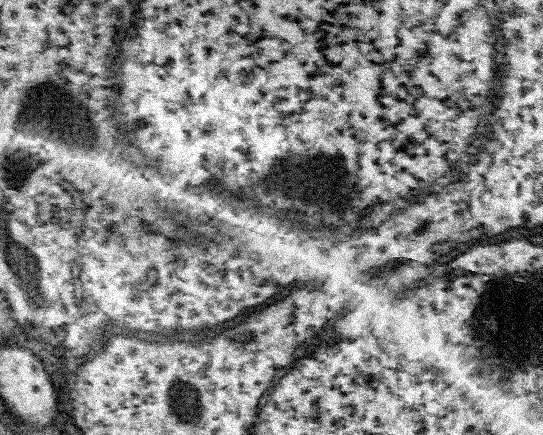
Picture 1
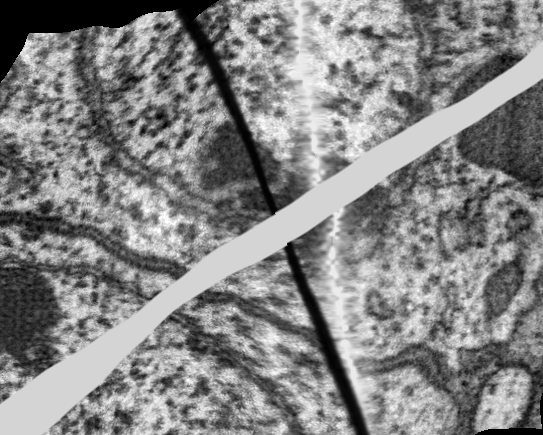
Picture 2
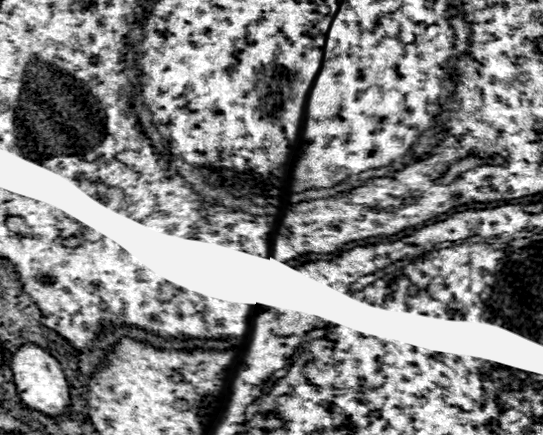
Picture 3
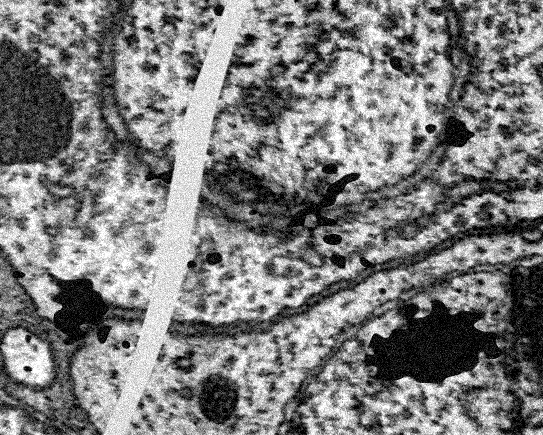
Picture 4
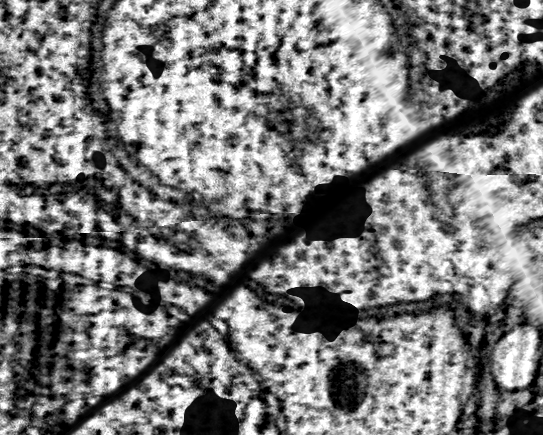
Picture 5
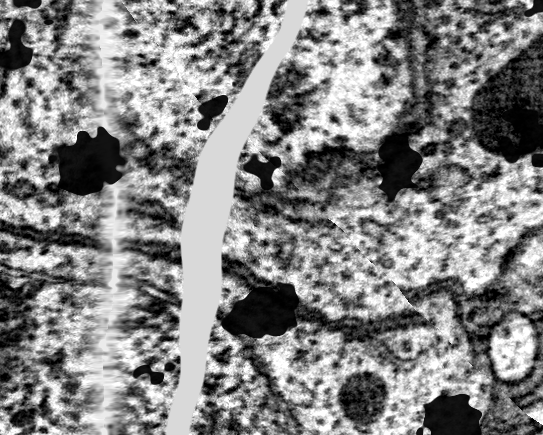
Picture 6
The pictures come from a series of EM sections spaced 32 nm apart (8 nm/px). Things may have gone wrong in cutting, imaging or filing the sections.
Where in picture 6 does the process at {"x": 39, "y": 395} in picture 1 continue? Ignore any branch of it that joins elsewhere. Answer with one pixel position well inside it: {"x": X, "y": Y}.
{"x": 512, "y": 352}

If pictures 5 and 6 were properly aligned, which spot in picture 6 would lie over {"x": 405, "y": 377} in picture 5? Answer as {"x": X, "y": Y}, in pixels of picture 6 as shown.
{"x": 421, "y": 395}

